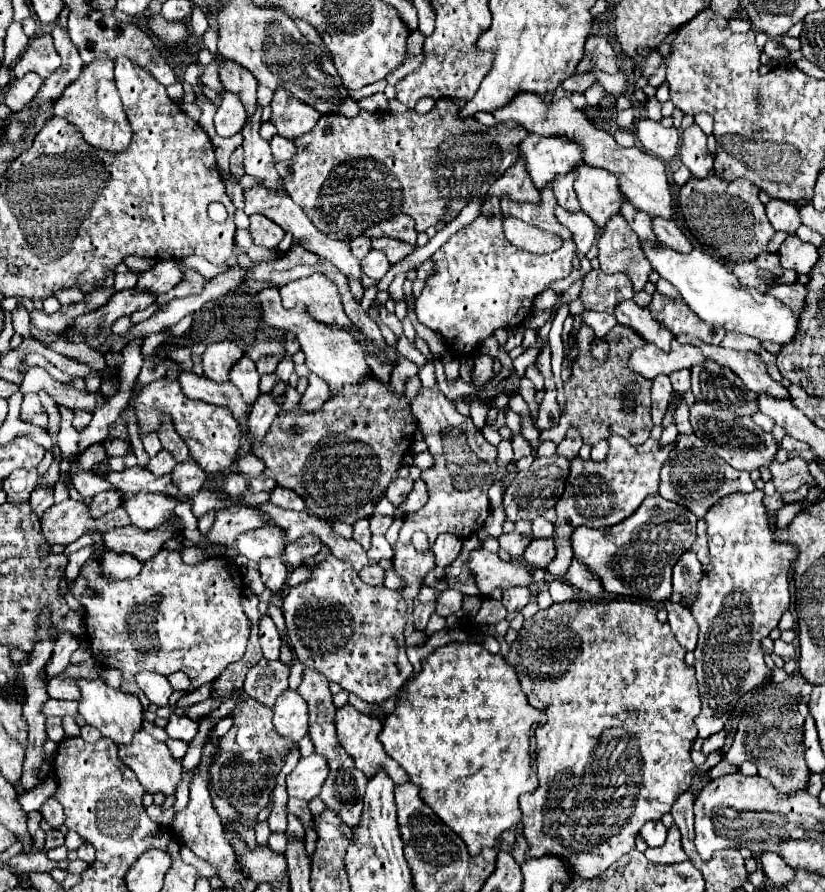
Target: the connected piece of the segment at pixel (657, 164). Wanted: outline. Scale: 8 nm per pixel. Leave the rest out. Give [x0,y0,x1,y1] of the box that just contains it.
[493,94,673,218]

